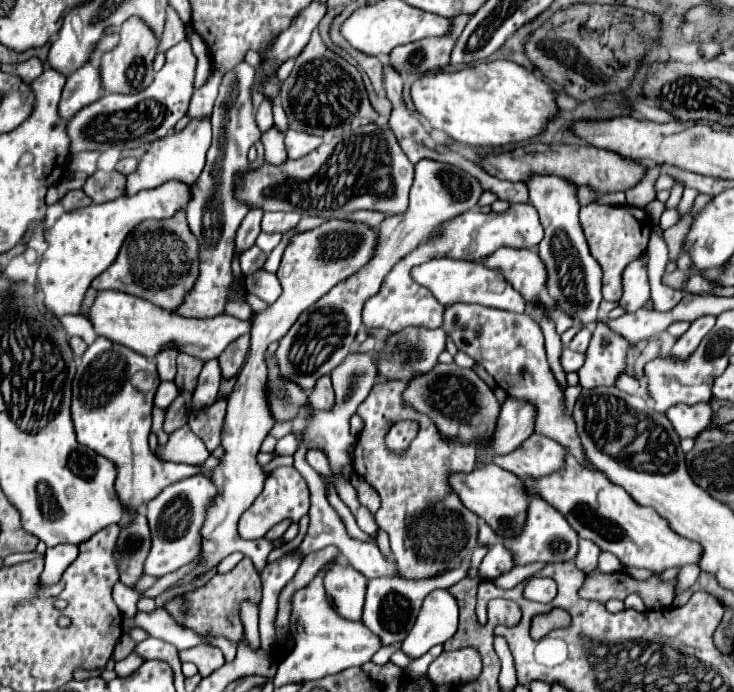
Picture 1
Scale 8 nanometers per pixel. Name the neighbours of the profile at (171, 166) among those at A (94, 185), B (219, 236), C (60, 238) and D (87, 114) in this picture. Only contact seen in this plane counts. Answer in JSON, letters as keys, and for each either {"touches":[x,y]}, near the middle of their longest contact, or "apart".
{"A":{"touches":[124,186]},"B":{"touches":[207,150]},"C":{"touches":[159,185]},"D":{"touches":[162,136]}}

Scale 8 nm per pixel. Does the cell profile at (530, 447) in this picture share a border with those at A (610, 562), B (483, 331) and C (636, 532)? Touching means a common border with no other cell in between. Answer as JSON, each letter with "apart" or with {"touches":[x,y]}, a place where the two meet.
{"A":"apart","B":{"touches":[553,440]},"C":{"touches":[548,474]}}

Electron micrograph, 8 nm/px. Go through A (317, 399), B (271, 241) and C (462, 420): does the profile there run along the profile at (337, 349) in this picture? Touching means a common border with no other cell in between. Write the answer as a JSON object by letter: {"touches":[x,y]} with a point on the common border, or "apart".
{"A":{"touches":[318,381]},"B":"apart","C":"apart"}

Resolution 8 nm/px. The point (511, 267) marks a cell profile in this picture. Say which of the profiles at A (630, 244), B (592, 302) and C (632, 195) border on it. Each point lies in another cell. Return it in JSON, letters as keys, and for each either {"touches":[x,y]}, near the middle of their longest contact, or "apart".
{"A":"apart","B":{"touches":[546,273]},"C":"apart"}

